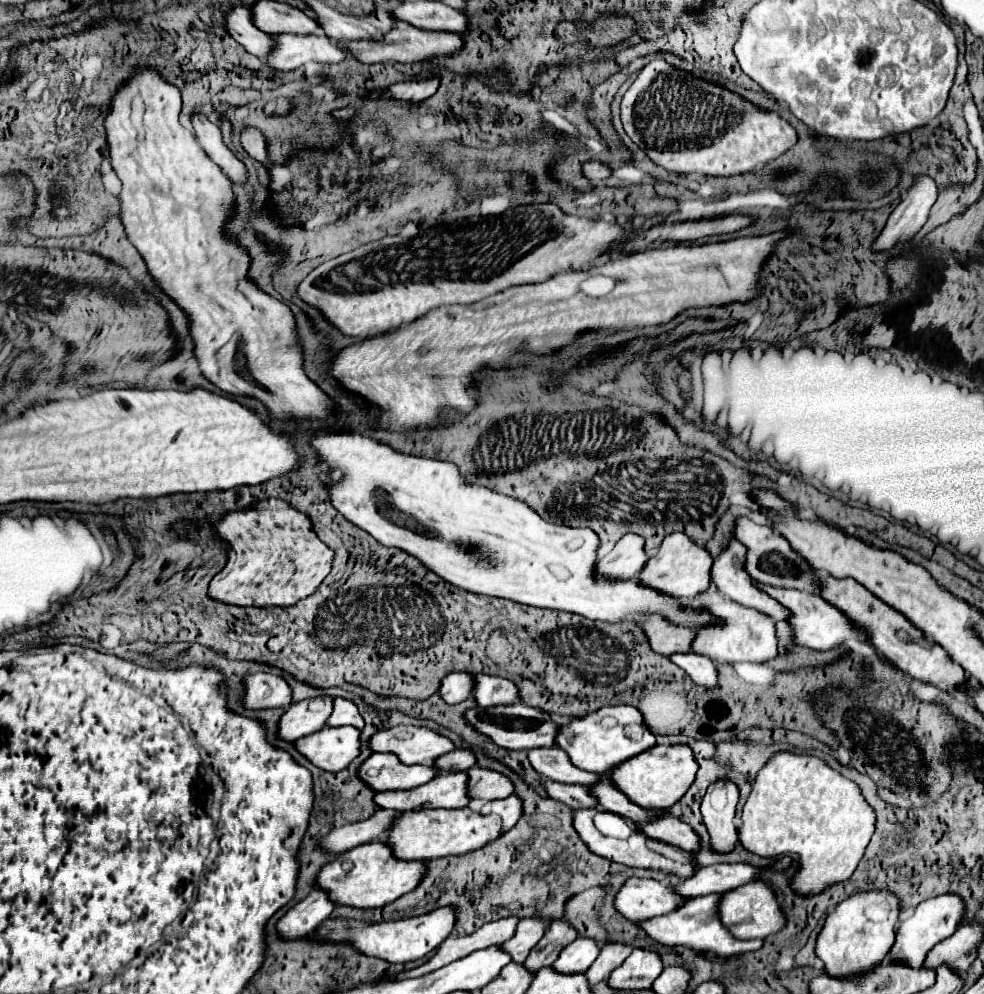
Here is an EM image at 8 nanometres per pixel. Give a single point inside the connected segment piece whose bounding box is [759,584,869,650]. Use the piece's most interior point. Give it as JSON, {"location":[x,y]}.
{"location":[817,624]}

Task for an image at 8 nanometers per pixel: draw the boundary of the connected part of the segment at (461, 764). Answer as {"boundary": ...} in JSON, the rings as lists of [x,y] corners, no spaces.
{"boundary":[[[457,748],[445,756],[441,756],[441,760],[435,762],[437,768],[441,770],[469,770],[471,766],[477,764],[475,752],[471,748]]]}

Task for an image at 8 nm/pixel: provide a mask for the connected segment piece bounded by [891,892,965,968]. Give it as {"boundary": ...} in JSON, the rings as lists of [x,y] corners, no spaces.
{"boundary":[[[947,892],[921,902],[915,908],[915,914],[899,924],[897,944],[893,946],[891,960],[905,960],[905,964],[913,964],[913,968],[919,968],[925,962],[925,956],[933,948],[933,944],[937,944],[945,936],[951,936],[959,928],[963,918],[965,918],[965,900],[955,892]]]}

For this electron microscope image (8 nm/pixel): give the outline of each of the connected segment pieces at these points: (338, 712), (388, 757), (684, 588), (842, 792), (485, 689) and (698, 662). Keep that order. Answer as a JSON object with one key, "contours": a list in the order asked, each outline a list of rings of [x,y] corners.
{"contours":[[[[337,698],[333,714],[329,718],[329,726],[345,726],[345,724],[355,726],[355,728],[365,728],[365,720],[363,720],[357,704],[353,700]]],[[[393,752],[371,754],[371,758],[367,758],[359,768],[359,776],[377,792],[417,788],[433,780],[433,776],[437,774],[439,770],[435,766],[401,764],[401,760]]],[[[675,532],[669,534],[663,540],[659,552],[649,558],[649,564],[645,564],[645,570],[641,570],[639,580],[641,584],[651,584],[659,592],[669,592],[671,596],[687,600],[687,598],[695,598],[697,594],[705,592],[711,586],[711,566],[713,566],[713,558],[703,546],[693,542],[687,534]]],[[[779,750],[755,776],[753,790],[743,806],[739,840],[759,856],[799,854],[801,870],[793,876],[793,888],[801,894],[817,894],[853,874],[875,824],[875,810],[853,780],[847,780],[817,756]]],[[[477,674],[477,688],[475,688],[473,698],[483,708],[507,706],[521,700],[521,690],[517,688],[517,684],[513,684],[507,678]]],[[[689,652],[689,654],[671,656],[671,662],[675,662],[679,668],[683,668],[697,686],[703,686],[705,690],[717,688],[717,682],[719,682],[717,666],[707,656]]]]}

